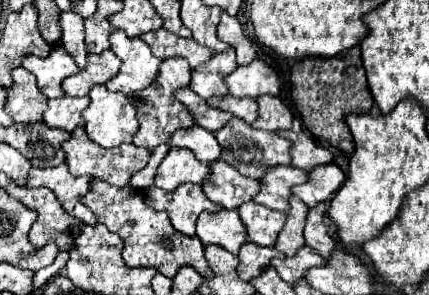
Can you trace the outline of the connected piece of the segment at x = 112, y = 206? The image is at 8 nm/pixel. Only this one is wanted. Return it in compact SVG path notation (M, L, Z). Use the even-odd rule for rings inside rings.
M94 180L92 192L82 198L82 204L88 206L100 224L104 224L110 232L116 232L124 240L124 252L122 258L130 268L140 268L140 266L152 266L158 268L160 274L174 278L178 268L182 266L192 266L196 272L200 272L206 278L212 278L212 272L208 268L206 256L204 256L204 246L196 236L180 236L168 220L166 212L156 212L152 210L144 198L128 188L116 188L110 186L108 182Z

